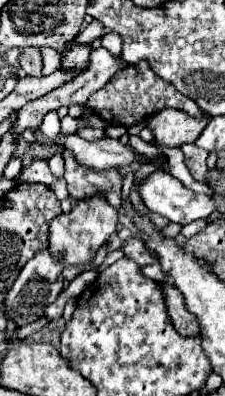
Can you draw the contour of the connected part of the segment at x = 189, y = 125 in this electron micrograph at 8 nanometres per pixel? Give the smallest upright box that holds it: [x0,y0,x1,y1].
[147,109,209,147]

